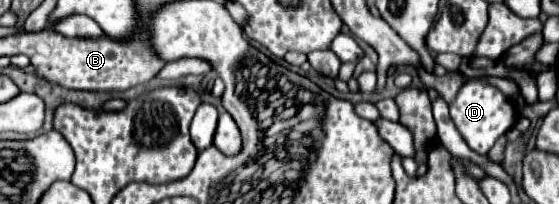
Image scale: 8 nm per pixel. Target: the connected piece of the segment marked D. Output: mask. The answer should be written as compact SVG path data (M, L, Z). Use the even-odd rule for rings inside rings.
M469 79L461 87L459 95L455 97L455 101L451 103L449 109L451 109L451 119L457 127L457 131L463 135L465 143L479 155L487 155L489 149L495 145L495 141L505 131L509 131L517 119L513 101L509 99L509 105L507 105L507 97L485 79Z

